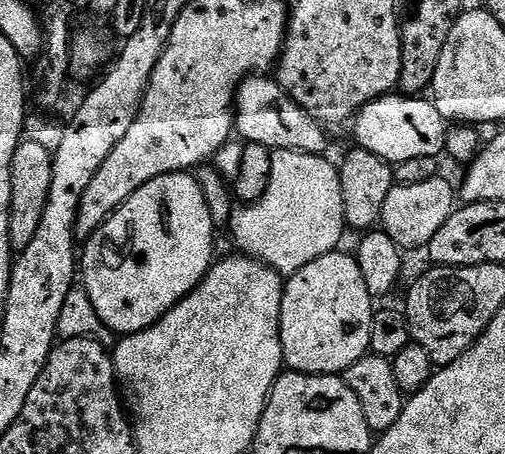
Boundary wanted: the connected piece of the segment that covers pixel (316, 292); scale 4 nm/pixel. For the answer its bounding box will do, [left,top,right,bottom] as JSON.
[280,251,376,375]

